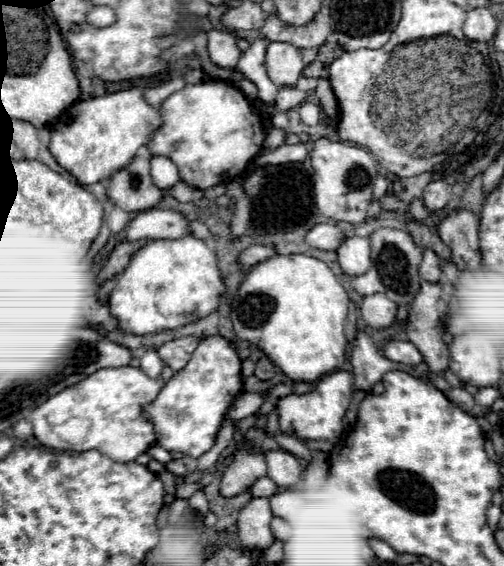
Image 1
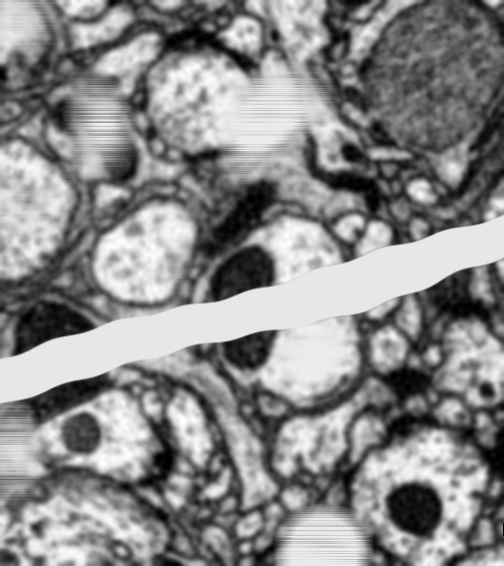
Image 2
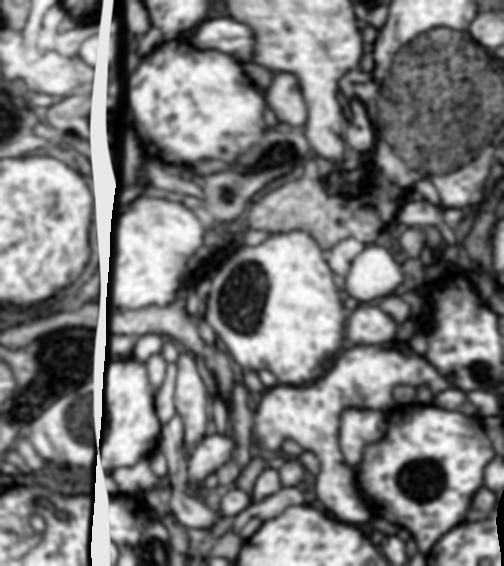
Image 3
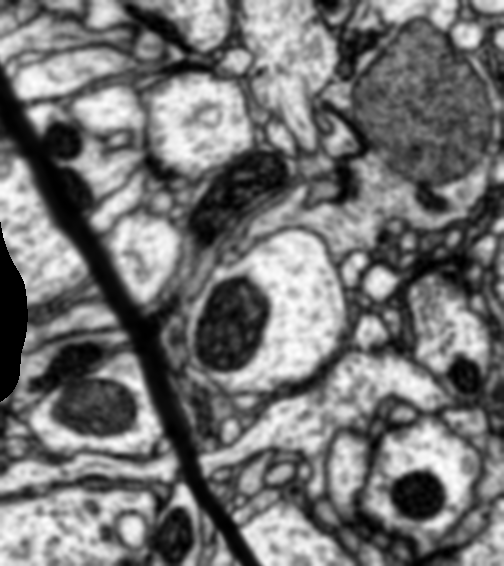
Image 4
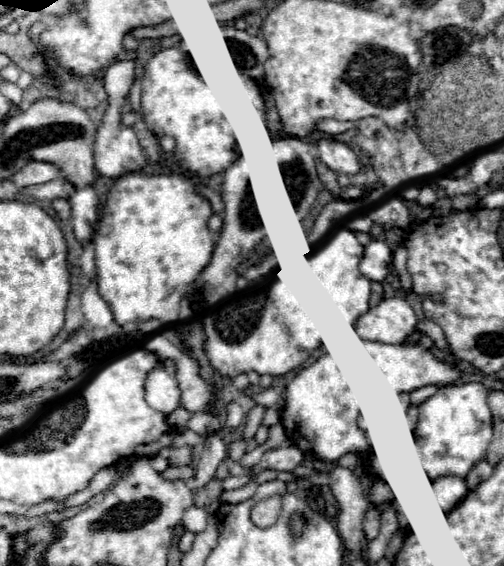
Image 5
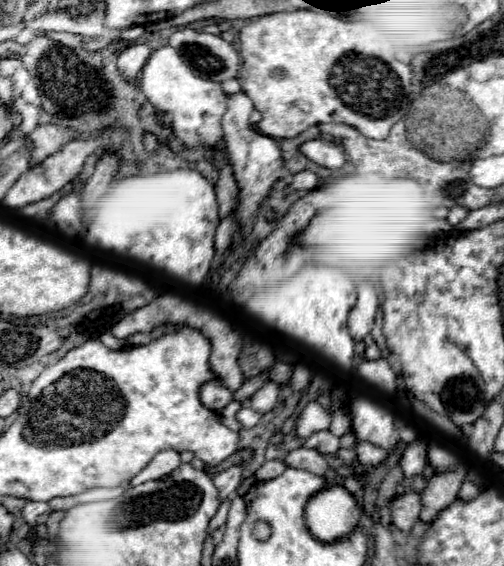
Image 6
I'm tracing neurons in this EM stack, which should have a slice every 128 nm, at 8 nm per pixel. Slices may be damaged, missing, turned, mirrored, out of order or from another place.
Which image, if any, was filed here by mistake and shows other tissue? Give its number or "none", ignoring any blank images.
none

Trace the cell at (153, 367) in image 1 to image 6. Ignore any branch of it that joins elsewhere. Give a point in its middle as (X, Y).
(215, 395)

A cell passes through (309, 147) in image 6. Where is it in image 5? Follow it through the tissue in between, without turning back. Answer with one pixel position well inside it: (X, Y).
(340, 158)

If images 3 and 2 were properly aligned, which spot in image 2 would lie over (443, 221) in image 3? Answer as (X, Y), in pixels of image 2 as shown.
(442, 201)

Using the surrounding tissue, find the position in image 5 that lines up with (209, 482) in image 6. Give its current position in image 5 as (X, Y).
(178, 494)

